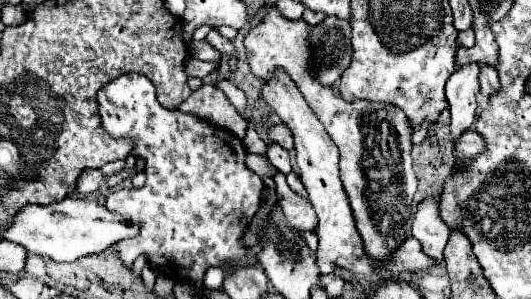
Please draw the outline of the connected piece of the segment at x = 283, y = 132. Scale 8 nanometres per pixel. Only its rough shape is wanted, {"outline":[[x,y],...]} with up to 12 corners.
{"outline":[[285,124],[269,130],[271,142],[293,150],[293,134]]}

